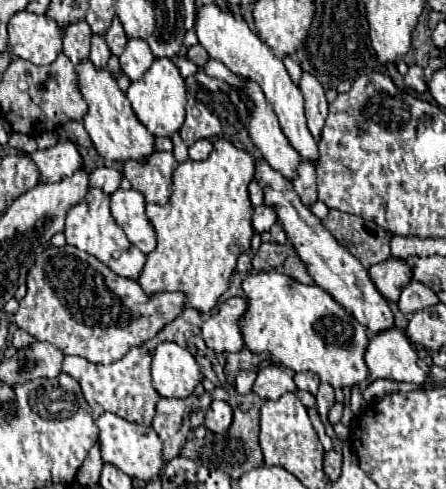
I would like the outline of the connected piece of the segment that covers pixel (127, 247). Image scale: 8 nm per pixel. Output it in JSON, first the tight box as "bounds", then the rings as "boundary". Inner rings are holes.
{"bounds":[65,188,147,280],"boundary":[[[91,188],[85,196],[85,200],[77,206],[73,206],[67,214],[67,222],[65,222],[65,238],[67,244],[77,246],[79,250],[85,250],[89,254],[93,254],[97,260],[101,260],[105,266],[109,266],[117,276],[123,278],[131,278],[137,280],[147,256],[135,248],[125,232],[121,230],[121,226],[115,222],[115,218],[111,216],[111,196],[105,194],[101,188]]]}

